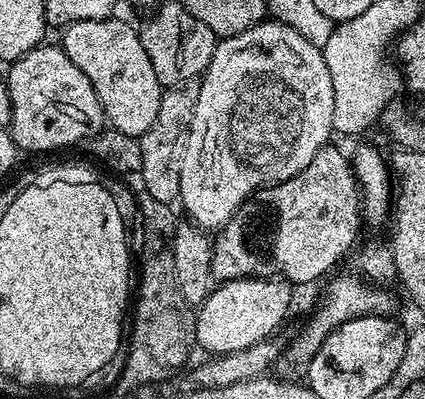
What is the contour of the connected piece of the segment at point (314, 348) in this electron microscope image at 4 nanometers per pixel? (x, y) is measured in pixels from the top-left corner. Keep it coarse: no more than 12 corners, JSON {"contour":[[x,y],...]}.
{"contour":[[355,272],[333,276],[278,365],[307,370],[349,319],[387,317],[396,301]]}

